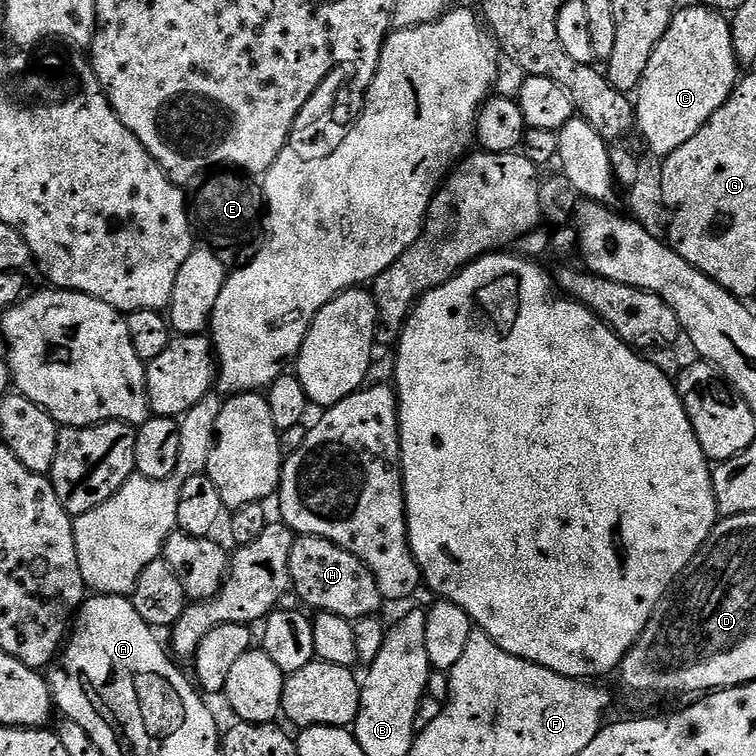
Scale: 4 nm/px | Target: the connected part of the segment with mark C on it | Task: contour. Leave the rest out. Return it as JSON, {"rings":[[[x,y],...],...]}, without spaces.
{"rings":[[[681,7],[673,16],[662,42],[650,54],[646,74],[634,93],[636,128],[644,135],[651,155],[668,156],[689,142],[707,120],[727,102],[738,81],[729,17],[715,8]]]}

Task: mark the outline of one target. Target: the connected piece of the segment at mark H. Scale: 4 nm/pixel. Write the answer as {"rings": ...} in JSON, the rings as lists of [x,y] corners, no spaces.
{"rings":[[[296,536],[290,550],[290,578],[301,602],[316,612],[333,612],[355,622],[381,611],[380,587],[371,570],[354,554],[321,536]]]}

